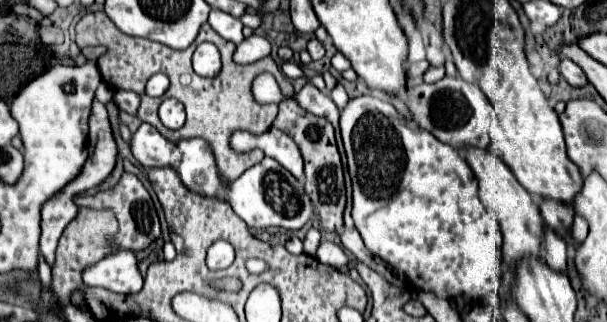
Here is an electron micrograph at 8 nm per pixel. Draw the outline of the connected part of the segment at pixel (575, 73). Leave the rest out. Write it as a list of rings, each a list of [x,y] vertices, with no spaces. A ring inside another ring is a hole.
[[[562,57],[562,63],[560,63],[560,73],[562,77],[572,85],[572,87],[584,87],[584,83],[588,83],[588,77],[584,75],[584,71],[570,59]]]

